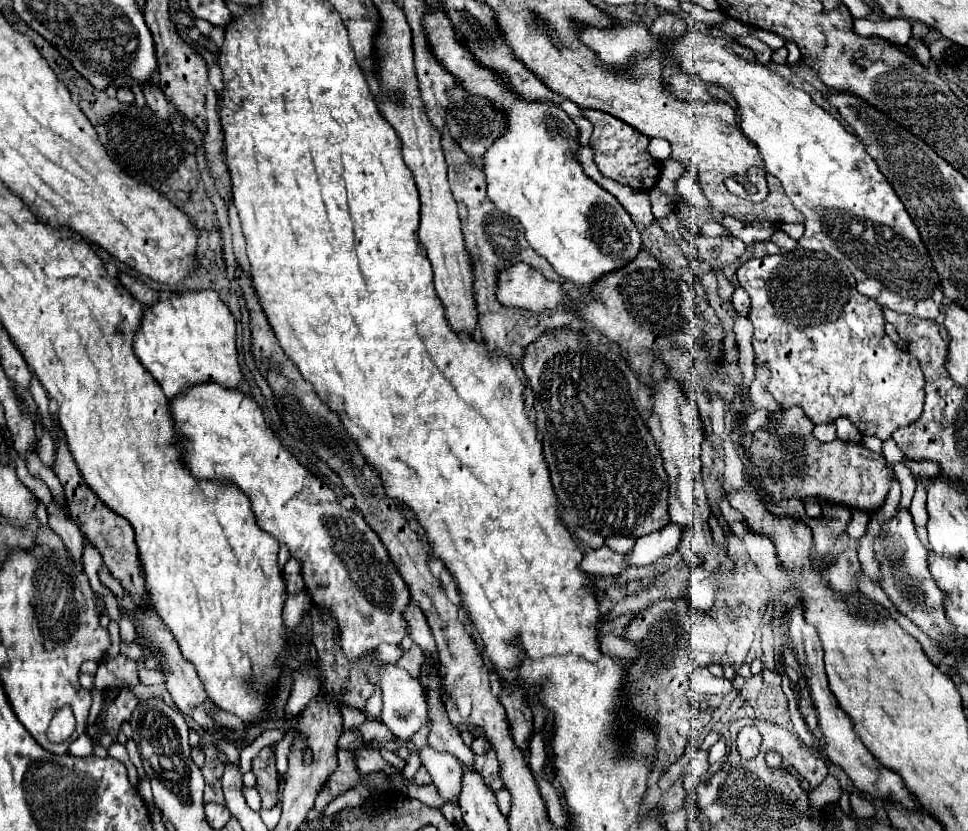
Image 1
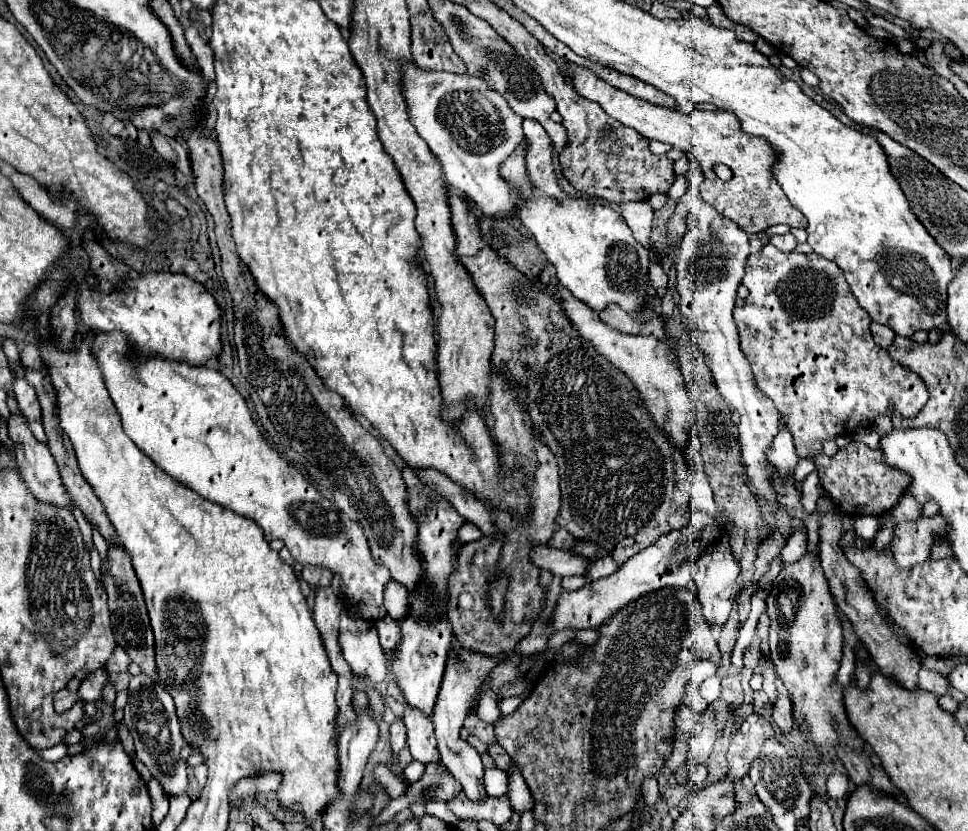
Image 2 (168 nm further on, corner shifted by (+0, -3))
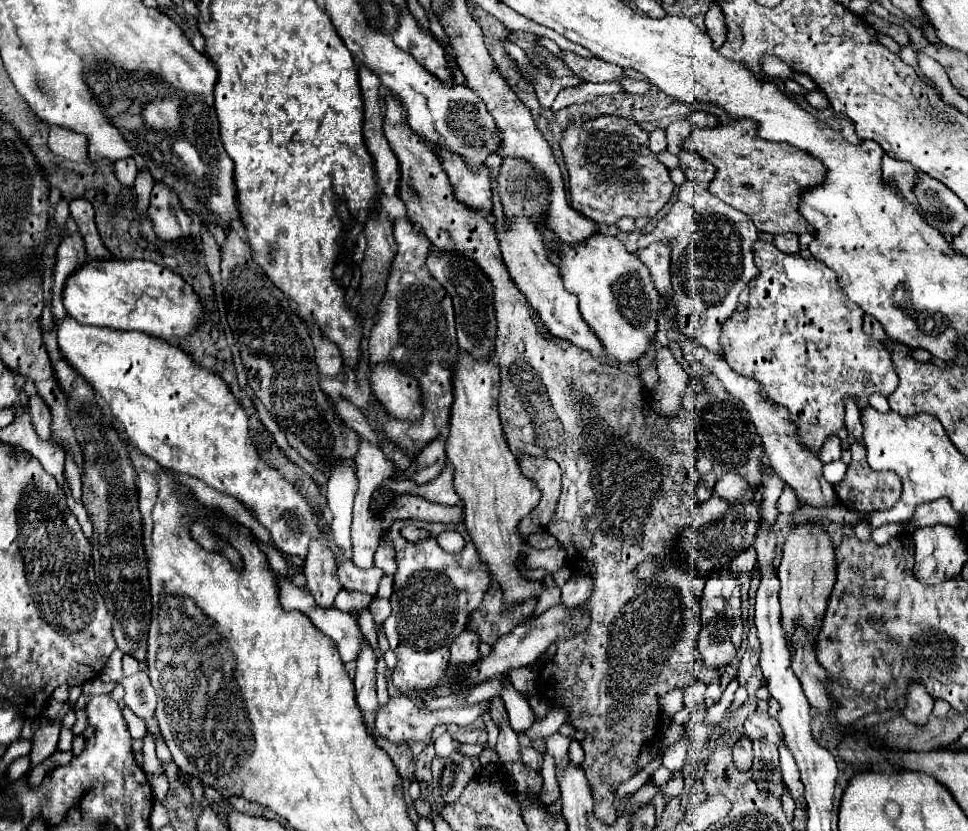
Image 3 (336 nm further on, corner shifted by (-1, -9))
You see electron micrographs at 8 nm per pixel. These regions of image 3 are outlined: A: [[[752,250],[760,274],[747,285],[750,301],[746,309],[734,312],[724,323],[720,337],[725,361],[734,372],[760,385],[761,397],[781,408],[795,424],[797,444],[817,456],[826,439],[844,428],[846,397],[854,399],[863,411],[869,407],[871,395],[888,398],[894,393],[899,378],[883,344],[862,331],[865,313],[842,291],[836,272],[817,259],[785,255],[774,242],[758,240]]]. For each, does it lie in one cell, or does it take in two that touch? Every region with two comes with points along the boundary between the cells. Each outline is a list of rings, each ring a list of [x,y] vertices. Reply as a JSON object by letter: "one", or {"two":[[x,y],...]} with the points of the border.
{"A":"one"}

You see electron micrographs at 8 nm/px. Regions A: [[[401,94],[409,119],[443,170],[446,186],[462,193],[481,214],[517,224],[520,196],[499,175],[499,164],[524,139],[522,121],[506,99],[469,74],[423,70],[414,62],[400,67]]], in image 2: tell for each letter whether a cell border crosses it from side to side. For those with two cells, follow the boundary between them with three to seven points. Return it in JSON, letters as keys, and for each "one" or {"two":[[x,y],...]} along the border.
{"A":"one"}

